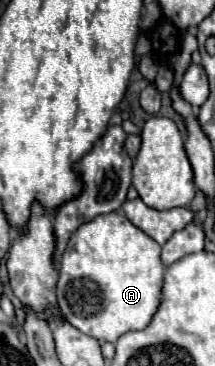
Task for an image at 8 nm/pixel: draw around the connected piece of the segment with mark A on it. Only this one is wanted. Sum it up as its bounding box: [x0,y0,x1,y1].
[55,212,165,342]

